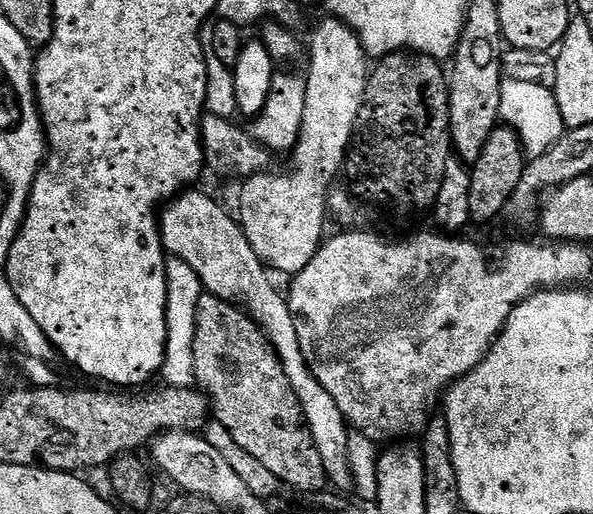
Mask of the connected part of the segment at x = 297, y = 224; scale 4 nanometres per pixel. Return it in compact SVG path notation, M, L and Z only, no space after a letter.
M326 18L320 21L319 28L311 35L311 68L305 71L305 109L298 141L291 150L291 167L283 173L266 171L250 176L244 182L246 184L239 197L237 219L251 247L265 266L274 272L285 273L287 277L293 277L305 269L322 246L323 229L329 217L327 198L333 187L331 183L337 173L342 172L346 162L352 133L357 125L357 113L363 104L369 78L369 56L361 45L359 34L351 27L346 27L340 19Z

